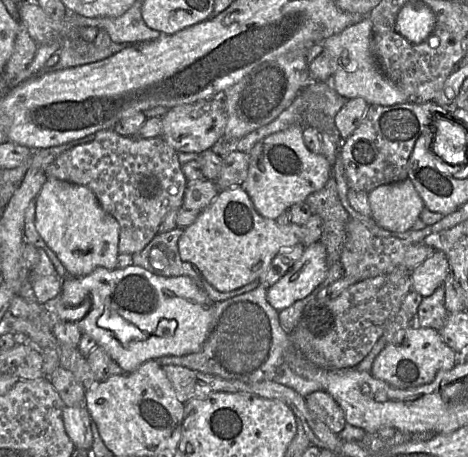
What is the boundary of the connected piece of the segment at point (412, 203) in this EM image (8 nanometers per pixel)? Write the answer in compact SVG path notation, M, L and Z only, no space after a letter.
M409 178L373 189L368 200L372 219L379 227L393 232L411 230L425 207Z

